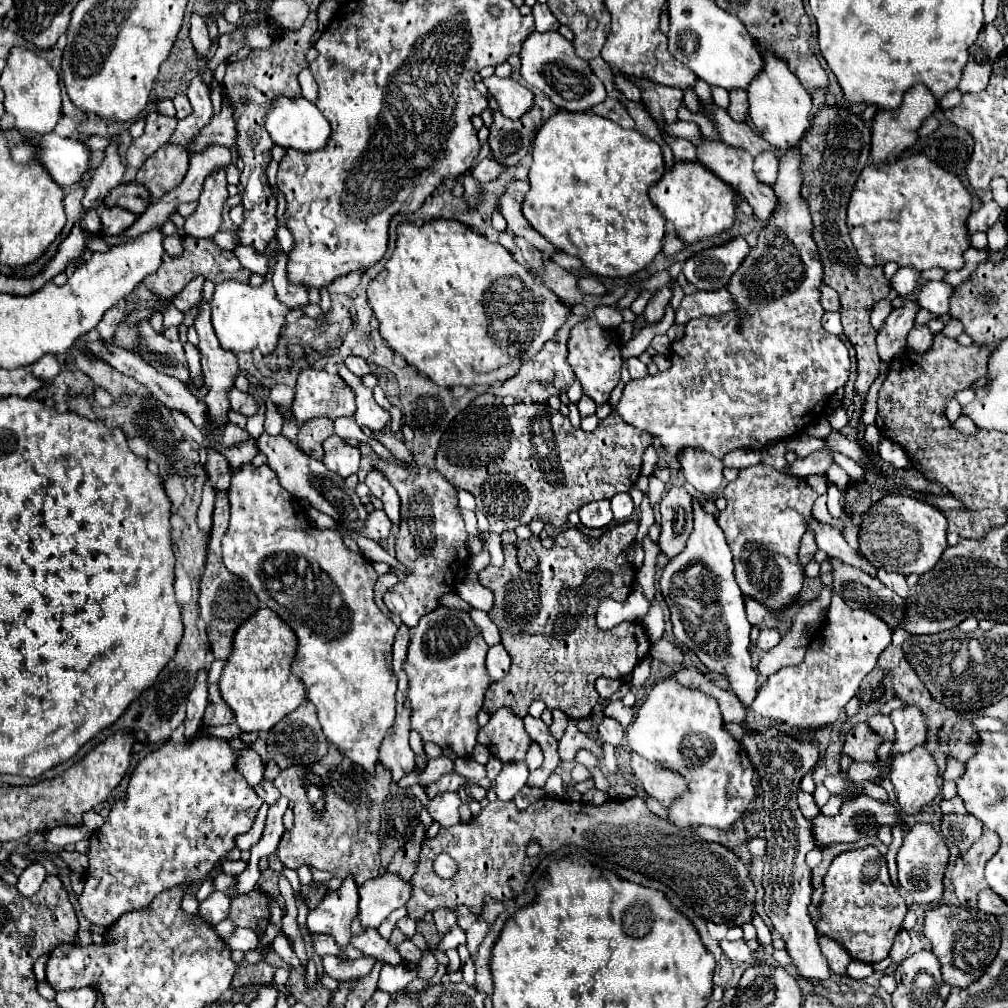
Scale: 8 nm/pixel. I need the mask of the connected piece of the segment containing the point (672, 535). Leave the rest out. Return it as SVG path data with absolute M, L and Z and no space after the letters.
M672 486L660 502L660 550L674 558L686 546L692 532L692 496L684 488Z

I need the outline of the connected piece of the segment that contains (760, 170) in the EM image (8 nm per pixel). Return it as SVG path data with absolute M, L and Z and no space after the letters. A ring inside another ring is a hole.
M764 152L754 158L754 174L760 182L774 186L776 176L778 176L778 160L772 152Z

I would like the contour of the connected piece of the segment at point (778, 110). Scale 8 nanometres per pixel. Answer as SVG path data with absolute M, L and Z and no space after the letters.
M762 52L764 56L764 70L760 76L750 84L748 88L748 100L750 100L750 118L760 132L760 136L780 150L792 150L800 144L802 136L812 126L810 108L812 100L810 94L798 84L798 78L790 72L786 62L782 62L776 56L770 56L770 52Z

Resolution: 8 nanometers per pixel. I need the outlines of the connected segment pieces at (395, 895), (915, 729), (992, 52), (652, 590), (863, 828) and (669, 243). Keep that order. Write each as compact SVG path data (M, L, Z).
M380 874L360 886L360 922L368 928L378 928L390 912L410 900L410 882L396 874Z
M910 706L910 708L904 708L904 710L896 710L896 712L890 714L890 718L896 726L894 756L914 748L916 744L926 742L928 724L926 724L926 716L920 708Z
M986 24L978 34L978 40L970 46L970 58L966 70L962 70L962 80L958 82L958 90L966 92L982 92L988 84L992 64L1002 56L1006 44L1002 34L994 28L994 24Z
M648 536L644 538L642 546L644 546L644 552L646 552L646 558L644 558L644 564L642 564L642 568L638 570L636 578L638 578L638 584L644 588L646 598L652 602L652 598L654 598L654 594L656 594L656 586L654 586L654 576L656 576L656 556L658 556L660 550L658 550L658 546L652 544L652 540L650 540Z
M862 794L862 796L856 796L854 800L848 800L846 804L842 804L842 812L838 812L834 818L816 816L816 818L812 818L812 824L814 824L816 846L826 848L836 842L858 842L864 836L876 838L878 826L894 828L896 824L904 824L904 820L902 820L898 808L894 808L894 804L884 802L884 800L874 800L874 798Z
M668 232L668 234L666 234L666 240L664 240L664 250L662 250L664 256L670 258L670 256L674 256L676 252L680 252L682 248L684 248L684 246L682 246L682 242L678 240L678 236L676 236L674 232Z

